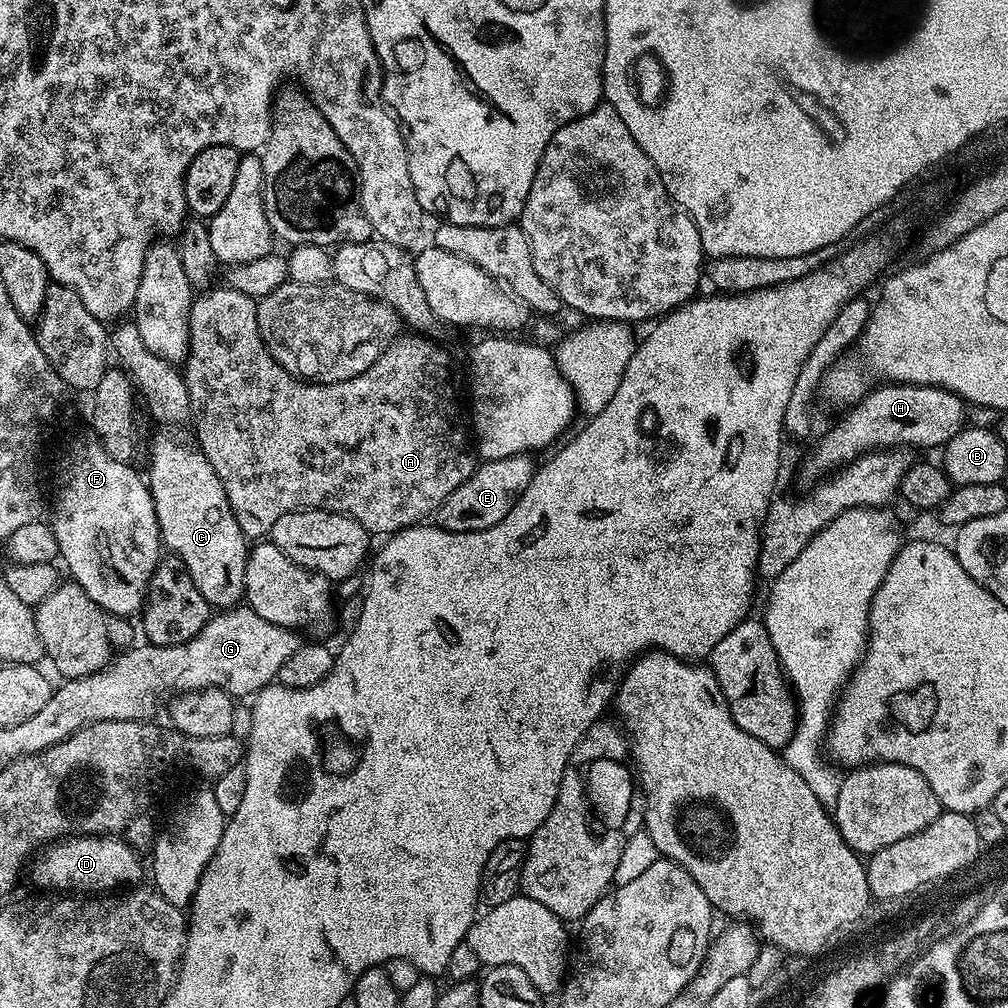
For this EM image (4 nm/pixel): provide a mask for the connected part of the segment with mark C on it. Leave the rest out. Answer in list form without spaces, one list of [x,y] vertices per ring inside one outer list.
[[[156,436],[148,448],[146,483],[154,502],[154,514],[158,518],[163,547],[185,563],[194,585],[213,609],[227,610],[239,605],[245,599],[244,583],[250,540],[238,526],[234,510],[230,510],[230,498],[226,498],[226,490],[222,490],[222,478],[214,474],[214,466],[210,466],[195,443],[183,444],[172,436]]]

